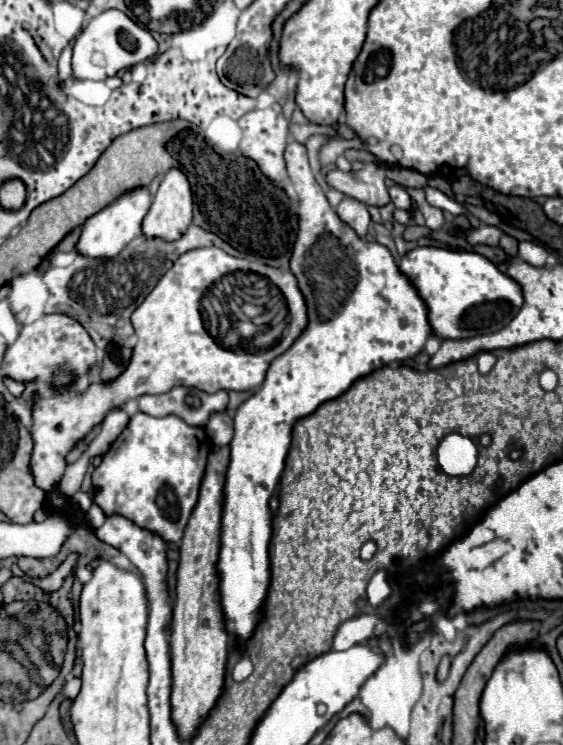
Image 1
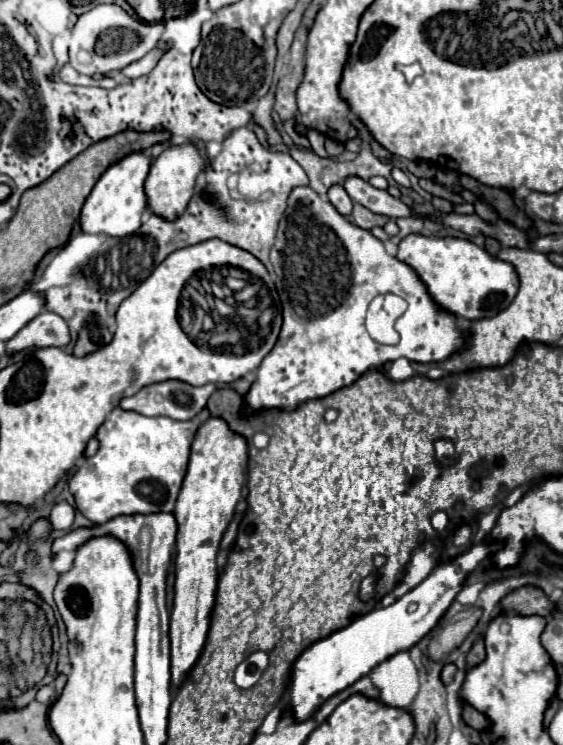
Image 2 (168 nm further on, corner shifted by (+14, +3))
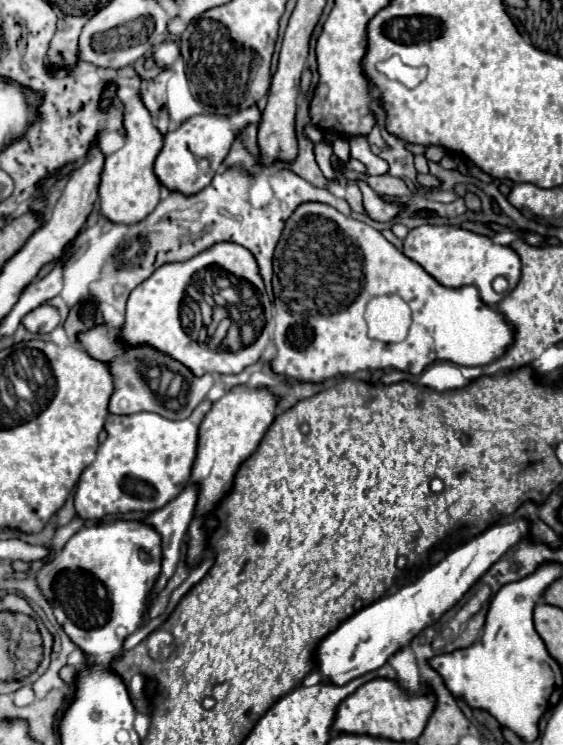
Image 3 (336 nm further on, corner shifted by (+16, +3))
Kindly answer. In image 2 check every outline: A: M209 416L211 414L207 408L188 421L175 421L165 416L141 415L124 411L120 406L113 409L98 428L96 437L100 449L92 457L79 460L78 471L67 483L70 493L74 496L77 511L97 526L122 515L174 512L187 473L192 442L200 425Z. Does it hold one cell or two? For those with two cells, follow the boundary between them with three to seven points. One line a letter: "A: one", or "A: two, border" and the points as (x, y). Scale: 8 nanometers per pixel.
A: one

